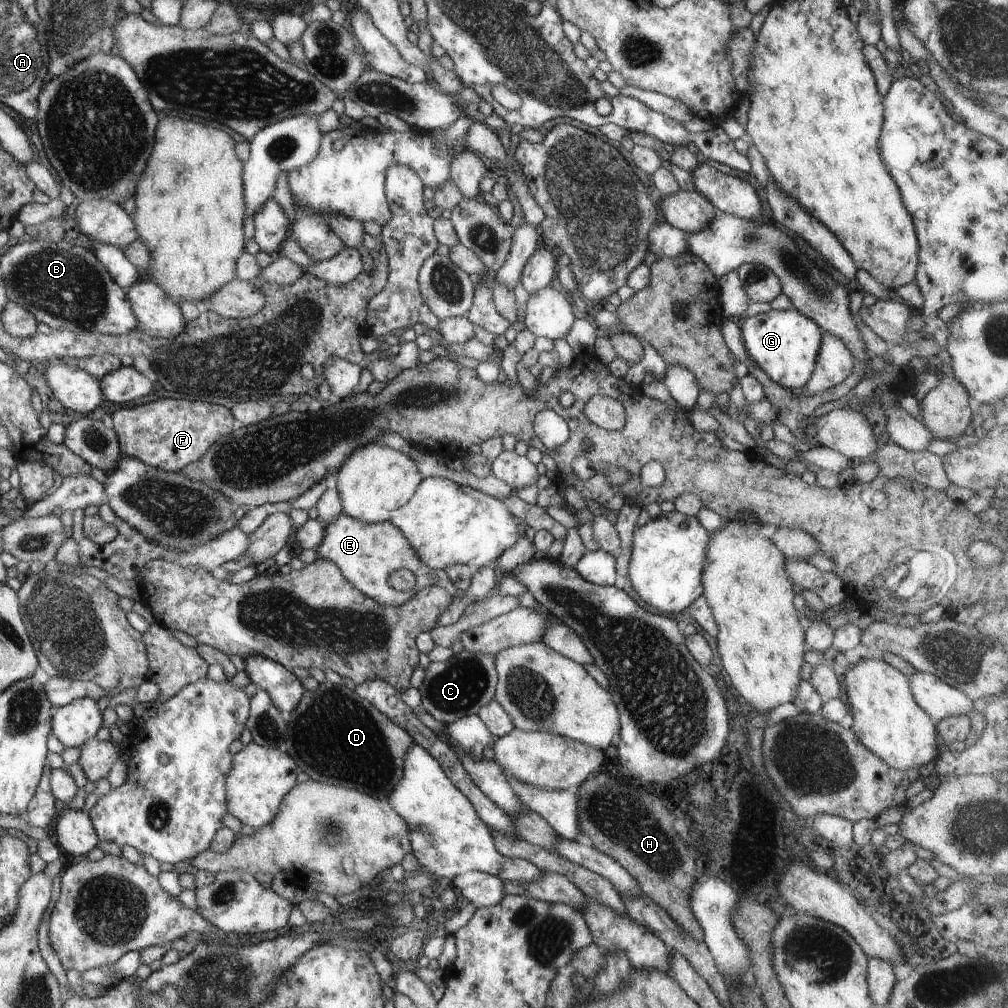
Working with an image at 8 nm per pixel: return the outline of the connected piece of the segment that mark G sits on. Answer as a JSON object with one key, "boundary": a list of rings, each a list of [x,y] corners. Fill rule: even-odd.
{"boundary":[[[799,310],[768,312],[738,321],[741,340],[748,356],[754,359],[776,384],[793,394],[801,393],[812,376],[821,345],[821,328]]]}

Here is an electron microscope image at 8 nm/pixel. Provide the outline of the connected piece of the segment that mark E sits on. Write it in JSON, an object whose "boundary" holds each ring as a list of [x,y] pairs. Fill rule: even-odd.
{"boundary":[[[342,511],[335,519],[324,524],[324,536],[315,548],[318,559],[334,562],[362,594],[383,605],[401,605],[412,598],[418,590],[428,585],[444,587],[446,590],[458,590],[448,578],[444,569],[431,569],[426,566],[408,542],[408,539],[389,520],[379,523],[365,523]],[[407,568],[414,573],[416,584],[407,591],[398,591],[387,584],[391,572]]]}

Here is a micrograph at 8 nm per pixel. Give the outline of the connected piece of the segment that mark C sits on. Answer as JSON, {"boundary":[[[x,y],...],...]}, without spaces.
{"boundary":[[[466,649],[444,662],[432,661],[425,673],[424,681],[418,689],[421,694],[421,706],[444,725],[476,715],[482,706],[495,698],[499,681],[495,655]]]}

